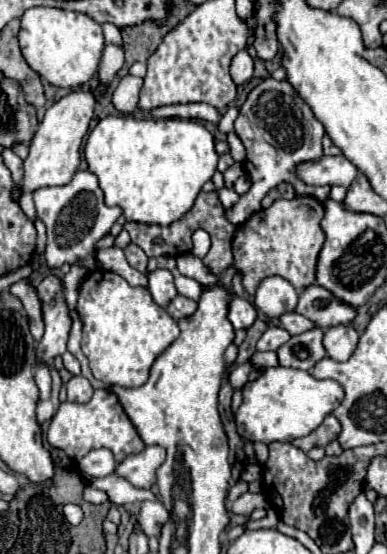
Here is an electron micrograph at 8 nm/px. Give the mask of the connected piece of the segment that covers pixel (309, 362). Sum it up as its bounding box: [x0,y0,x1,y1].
[277,326,327,370]

